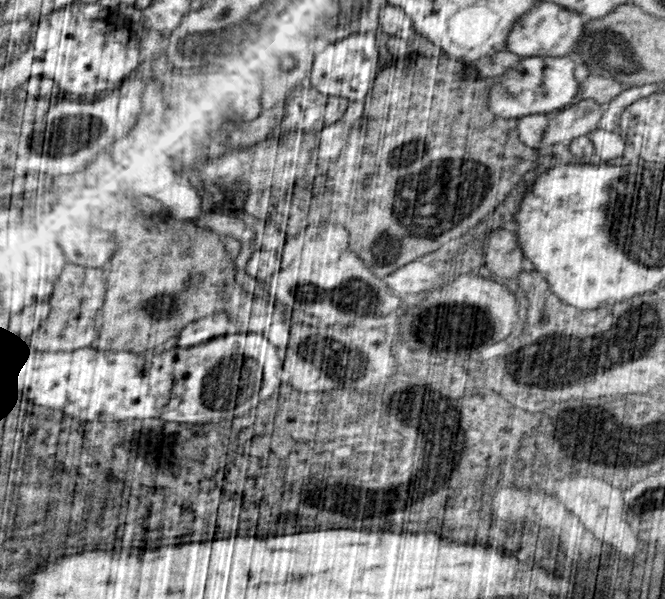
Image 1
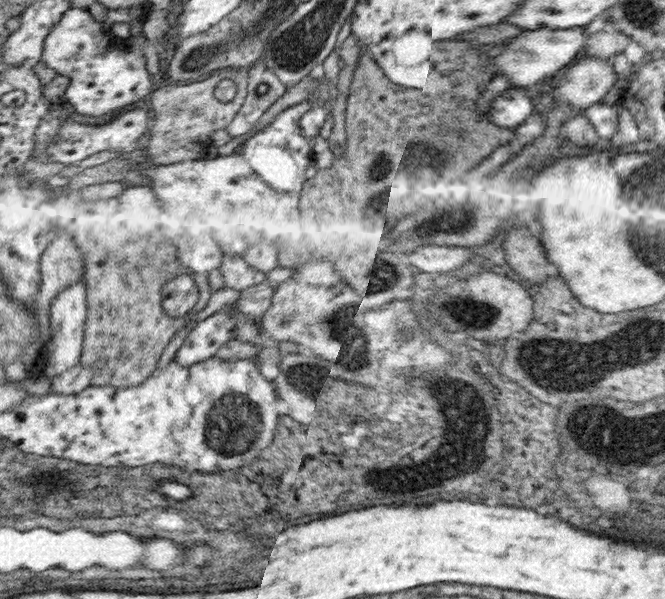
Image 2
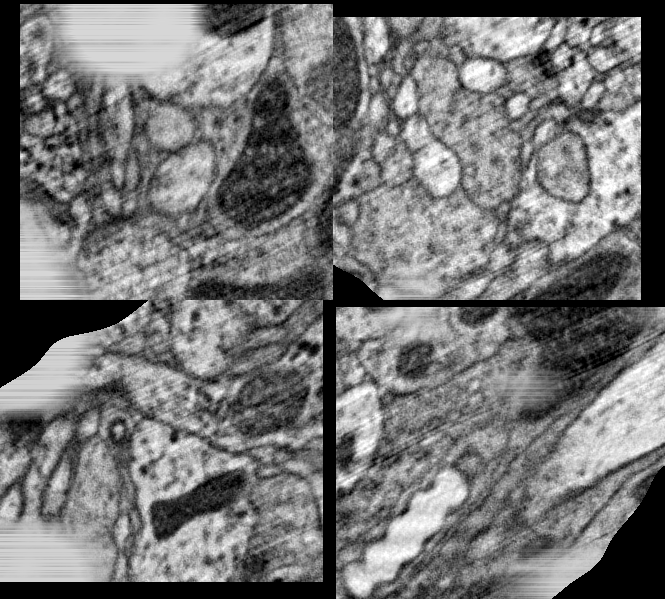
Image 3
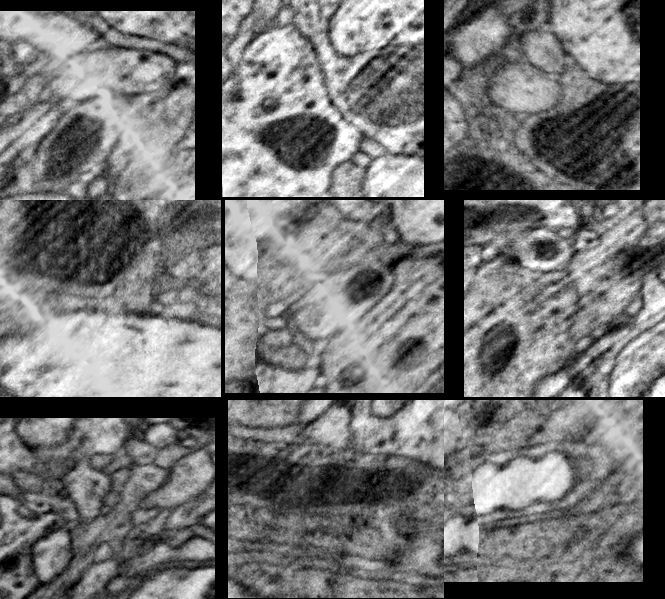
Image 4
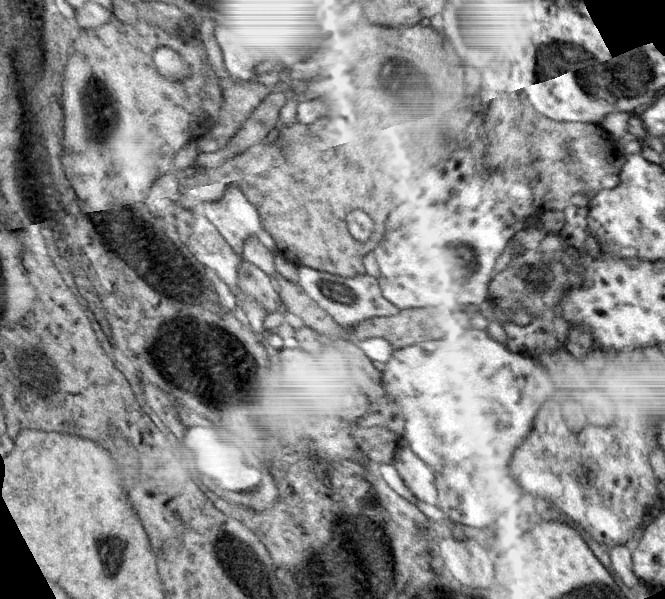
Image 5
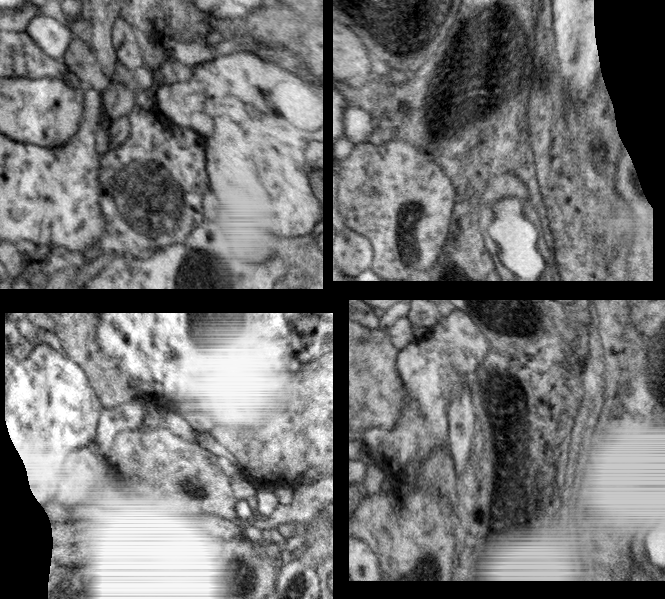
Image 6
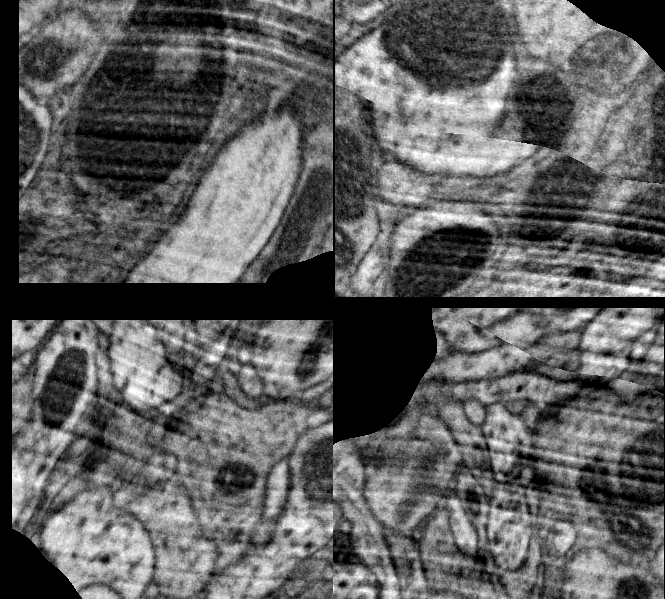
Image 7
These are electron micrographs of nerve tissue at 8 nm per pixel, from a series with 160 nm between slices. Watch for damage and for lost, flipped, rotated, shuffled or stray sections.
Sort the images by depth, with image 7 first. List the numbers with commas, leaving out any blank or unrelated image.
7, 1, 2, 3, 4, 6, 5

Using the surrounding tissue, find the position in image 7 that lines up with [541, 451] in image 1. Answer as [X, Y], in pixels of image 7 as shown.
[632, 263]

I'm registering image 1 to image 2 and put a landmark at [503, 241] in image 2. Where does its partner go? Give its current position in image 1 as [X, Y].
[504, 250]

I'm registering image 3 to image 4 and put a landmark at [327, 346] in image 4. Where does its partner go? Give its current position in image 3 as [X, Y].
[371, 357]

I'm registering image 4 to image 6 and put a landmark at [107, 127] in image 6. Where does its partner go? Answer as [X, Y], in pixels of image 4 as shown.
[31, 482]

